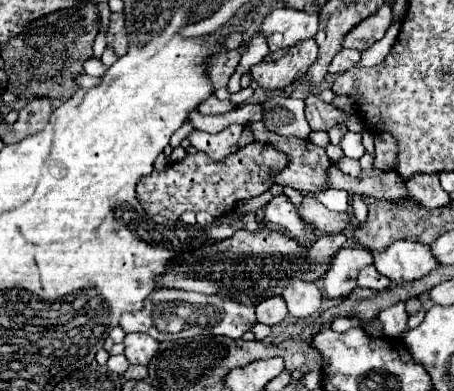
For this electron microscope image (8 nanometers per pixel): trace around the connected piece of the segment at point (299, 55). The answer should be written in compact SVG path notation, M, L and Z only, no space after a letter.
M308 38L308 40L294 44L288 50L288 54L278 58L278 60L258 62L256 66L252 66L250 76L264 90L286 88L288 84L292 84L294 80L304 76L316 58L318 58L316 40Z

